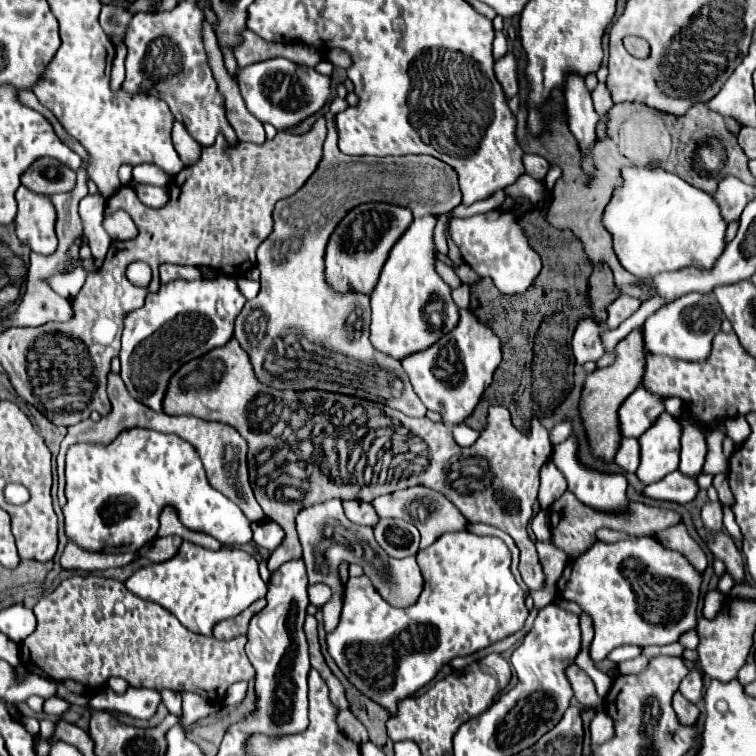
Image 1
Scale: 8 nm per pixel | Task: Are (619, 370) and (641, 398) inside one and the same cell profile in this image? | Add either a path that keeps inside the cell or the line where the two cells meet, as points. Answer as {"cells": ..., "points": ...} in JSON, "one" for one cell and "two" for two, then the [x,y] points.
{"cells":"two","points":[[623,438],[619,422],[619,408],[621,407],[621,404],[623,404],[623,402],[640,385],[642,385]]}

